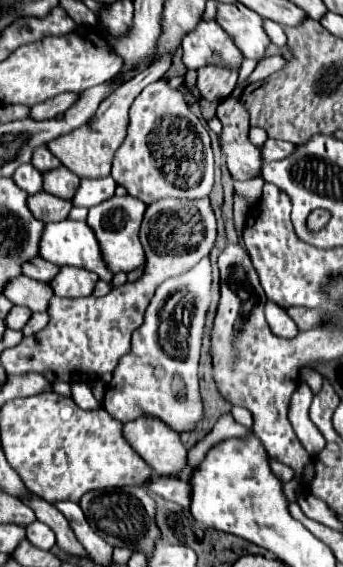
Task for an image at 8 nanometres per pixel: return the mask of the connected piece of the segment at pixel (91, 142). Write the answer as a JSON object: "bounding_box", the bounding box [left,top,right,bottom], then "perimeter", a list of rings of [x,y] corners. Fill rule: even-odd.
{"bounding_box":[47,54,173,178],"perimeter":[[[161,54],[161,58],[155,58],[145,70],[141,70],[135,78],[131,78],[129,82],[121,84],[113,94],[109,94],[97,108],[95,116],[81,128],[59,136],[51,142],[47,142],[47,148],[51,150],[51,154],[55,154],[65,168],[69,168],[71,172],[75,172],[79,178],[103,178],[111,174],[111,166],[113,166],[113,158],[115,158],[115,150],[123,144],[123,138],[127,134],[127,124],[129,124],[129,116],[127,110],[131,106],[131,102],[135,100],[135,96],[151,82],[163,78],[163,74],[169,70],[171,66],[171,58],[173,54]]]}

